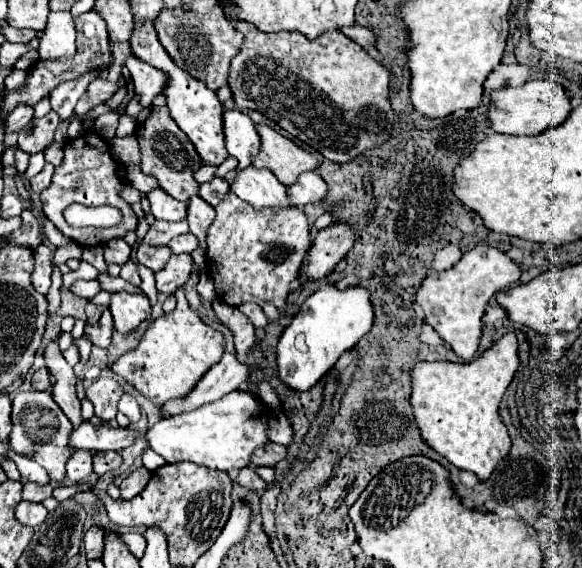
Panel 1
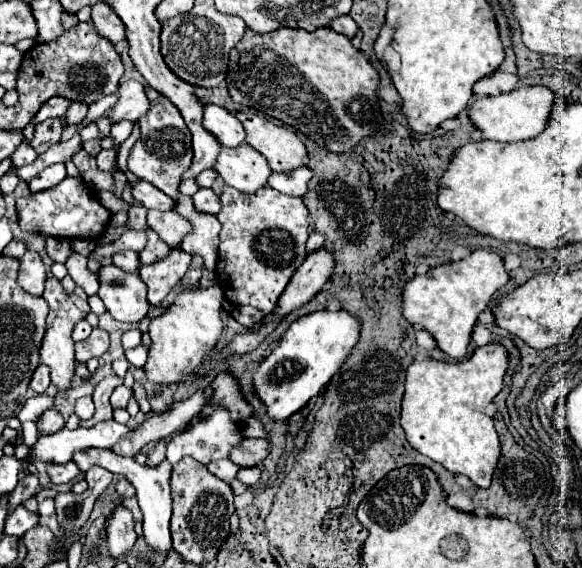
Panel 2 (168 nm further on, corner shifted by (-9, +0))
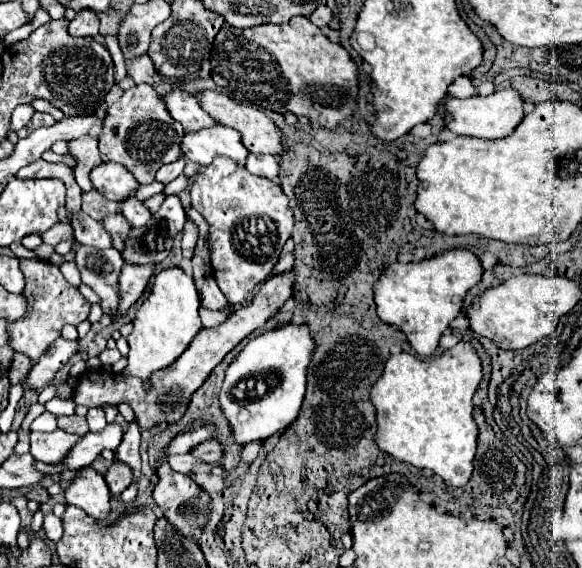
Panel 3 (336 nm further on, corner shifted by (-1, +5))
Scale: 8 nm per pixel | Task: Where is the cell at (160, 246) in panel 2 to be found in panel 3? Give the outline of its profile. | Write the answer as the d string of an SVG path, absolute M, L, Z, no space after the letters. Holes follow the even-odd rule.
M119 212L111 214L111 216L105 216L101 222L103 222L103 228L107 232L111 232L111 246L117 248L117 250L123 250L123 242L127 238L129 228L131 228L129 222L123 216L119 216Z

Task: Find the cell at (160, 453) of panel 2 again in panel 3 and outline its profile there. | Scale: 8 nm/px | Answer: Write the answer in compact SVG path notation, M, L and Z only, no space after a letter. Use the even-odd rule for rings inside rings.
M113 462L105 474L105 482L113 496L119 496L131 484L131 468L125 462Z

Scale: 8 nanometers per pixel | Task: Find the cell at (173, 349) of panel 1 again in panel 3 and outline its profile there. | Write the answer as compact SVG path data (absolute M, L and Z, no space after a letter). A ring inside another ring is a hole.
M179 266L163 268L155 274L151 292L145 302L137 308L133 318L133 332L127 336L129 342L129 364L123 370L125 376L137 376L147 384L147 378L173 364L189 346L189 342L201 330L199 320L199 294L191 276L187 276Z

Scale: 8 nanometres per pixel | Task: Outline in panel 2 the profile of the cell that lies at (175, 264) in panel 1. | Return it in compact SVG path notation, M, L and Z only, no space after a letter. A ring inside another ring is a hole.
M173 249L163 261L153 265L141 265L139 275L147 285L147 299L151 305L159 305L167 293L183 279L191 265L191 255L183 249Z

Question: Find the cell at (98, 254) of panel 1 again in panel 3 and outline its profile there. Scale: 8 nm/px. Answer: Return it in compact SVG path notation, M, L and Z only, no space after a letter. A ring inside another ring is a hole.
M75 261L65 262L61 267L60 270L64 276L64 278L73 286L79 287L81 284L81 274L78 270Z

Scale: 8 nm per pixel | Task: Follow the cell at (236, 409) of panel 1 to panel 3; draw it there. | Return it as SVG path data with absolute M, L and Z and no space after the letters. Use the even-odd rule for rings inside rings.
M89 408L87 412L87 422L91 432L99 432L105 428L105 412L101 408Z

